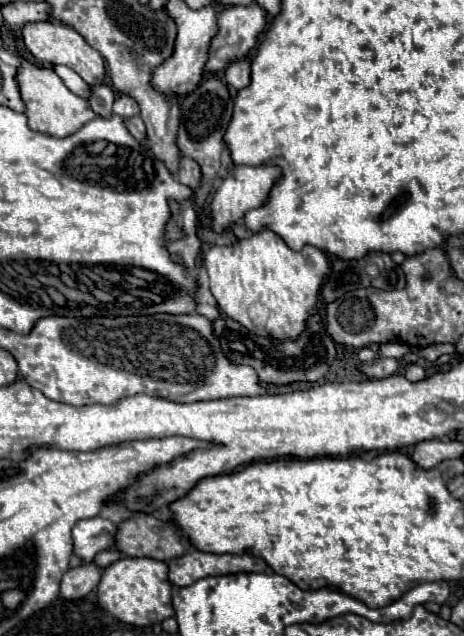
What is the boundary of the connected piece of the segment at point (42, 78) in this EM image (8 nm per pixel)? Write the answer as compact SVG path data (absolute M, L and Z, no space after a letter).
M23 60L23 64L19 66L19 72L17 72L17 82L21 88L21 98L27 108L25 114L29 118L31 130L37 130L37 132L43 132L49 136L57 136L57 138L65 138L95 118L95 112L89 108L87 100L73 94L49 66L41 68L29 60Z

